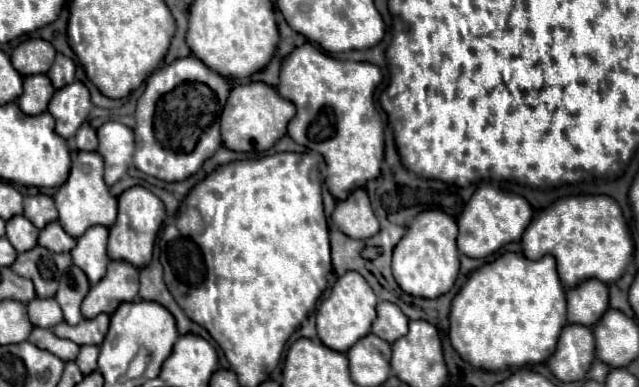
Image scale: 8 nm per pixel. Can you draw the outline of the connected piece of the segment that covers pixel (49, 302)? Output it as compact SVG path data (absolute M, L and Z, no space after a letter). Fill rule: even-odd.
M37 297L31 303L27 303L27 313L29 313L31 323L35 327L43 327L43 329L53 329L57 323L63 321L63 311L55 299Z

